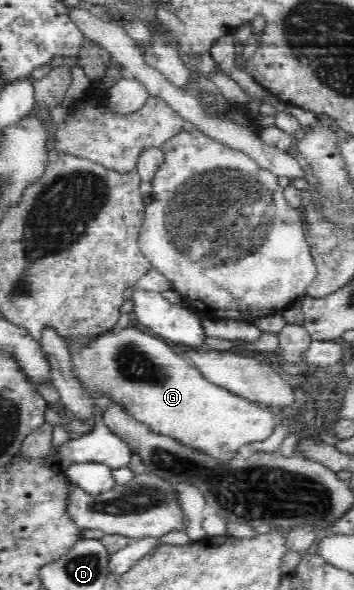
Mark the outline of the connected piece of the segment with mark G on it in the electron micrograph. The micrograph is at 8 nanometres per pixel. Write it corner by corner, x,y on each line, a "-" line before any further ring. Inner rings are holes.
127,327
117,335
103,331
103,335
85,339
85,343
91,343
91,347
81,345
79,341
71,341
71,345
66,347
70,353
71,372
81,385
85,383
89,391
101,391
101,395
107,391
113,401
123,405
126,413
139,424
149,427
149,431
169,436
170,439
177,440
192,451
207,455
218,463
229,463
235,459
242,446
267,439
273,429
281,424
281,415
209,382
181,353
173,351
167,345
168,341
141,333
135,327

